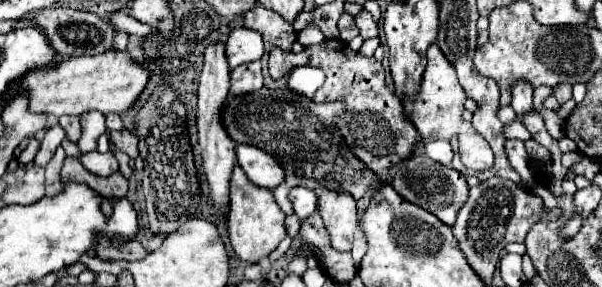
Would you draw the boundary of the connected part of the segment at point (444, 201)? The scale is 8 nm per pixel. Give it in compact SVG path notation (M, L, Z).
M415 155L407 161L407 165L401 165L397 169L391 185L401 197L405 197L407 201L433 213L445 225L455 223L457 211L463 207L463 203L467 201L467 193L469 193L467 181L459 171L455 171L447 165L441 165L437 161L431 161L427 155Z

